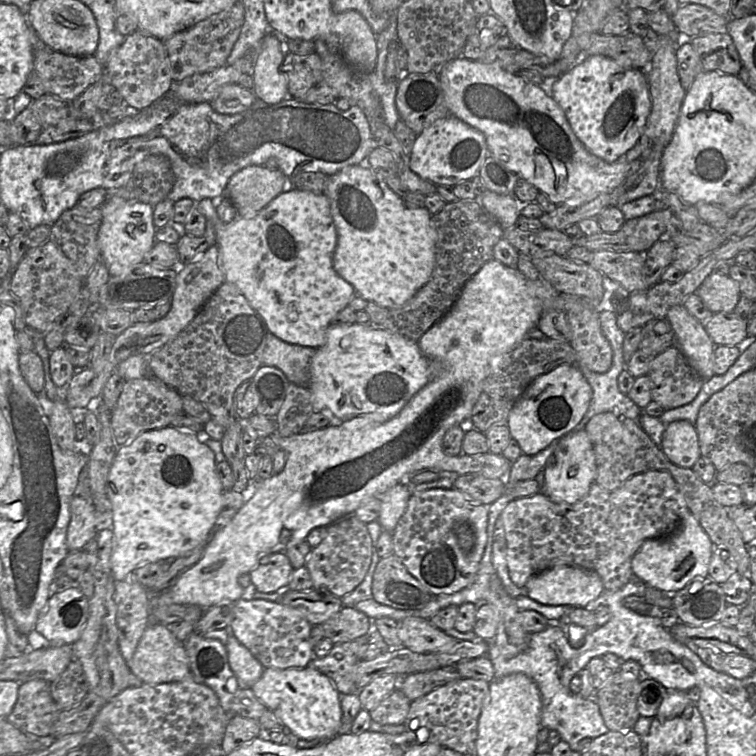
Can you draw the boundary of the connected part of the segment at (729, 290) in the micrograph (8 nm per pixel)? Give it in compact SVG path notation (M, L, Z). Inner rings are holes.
M712 271L695 291L712 312L732 312L741 295L738 283L729 275Z

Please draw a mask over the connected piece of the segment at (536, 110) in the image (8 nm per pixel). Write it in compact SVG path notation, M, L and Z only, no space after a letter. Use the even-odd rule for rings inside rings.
M463 56L447 62L438 76L449 114L479 130L485 137L490 156L546 194L554 204L590 201L600 194L611 192L627 177L630 163L625 157L606 162L588 151L573 133L563 110L546 87L533 85L497 64L485 64Z

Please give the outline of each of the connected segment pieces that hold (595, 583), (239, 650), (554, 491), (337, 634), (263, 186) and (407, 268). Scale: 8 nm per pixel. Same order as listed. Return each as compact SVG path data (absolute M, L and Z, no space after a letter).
M555 566L530 577L524 586L527 596L544 605L585 608L604 591L600 576L577 566Z
M230 632L226 644L228 662L241 686L252 687L265 668Z
M585 429L573 430L561 437L553 453L553 459L543 469L542 493L556 503L573 504L583 498L597 476L594 448Z
M342 607L333 617L319 625L323 637L334 644L355 641L373 629L373 622L352 607Z
M247 166L230 178L224 198L235 206L237 218L251 219L285 191L286 185L288 179L278 169Z
M348 166L332 176L325 189L334 224L337 244L333 255L336 273L350 283L359 295L388 310L404 305L430 279L436 256L436 231L431 213L424 207L411 207L395 194L370 168Z

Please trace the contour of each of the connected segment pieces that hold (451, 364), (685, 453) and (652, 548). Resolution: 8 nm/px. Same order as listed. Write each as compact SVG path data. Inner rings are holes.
M495 259L489 260L465 283L449 311L418 340L420 351L435 365L437 371L395 417L380 422L373 421L371 416L359 416L338 426L290 437L282 437L274 432L272 441L287 453L282 472L260 481L254 495L235 516L221 528L214 529L201 559L169 589L158 596L151 595L151 610L153 606L172 604L209 609L221 603L242 599L244 589L238 583L242 574L253 571L269 555L285 552L304 541L312 529L329 526L345 516L353 515L364 501L377 498L396 484L407 484L407 479L421 471L480 474L489 479L506 479L512 463L501 454L488 452L447 456L442 451L442 441L449 429L468 421L482 382L492 372L494 365L523 341L531 329L537 327L543 313L543 303L535 295L537 286L543 285L527 280L516 267L508 267Z
M686 420L667 424L661 438L660 449L673 464L691 468L701 456L695 426Z
M689 511L673 532L646 540L632 556L631 568L647 586L672 594L691 581L708 579L712 546L709 536Z

